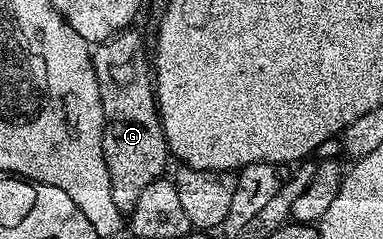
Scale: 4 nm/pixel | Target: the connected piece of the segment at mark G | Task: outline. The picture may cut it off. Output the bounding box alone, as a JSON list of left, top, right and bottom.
[92,29,170,213]

